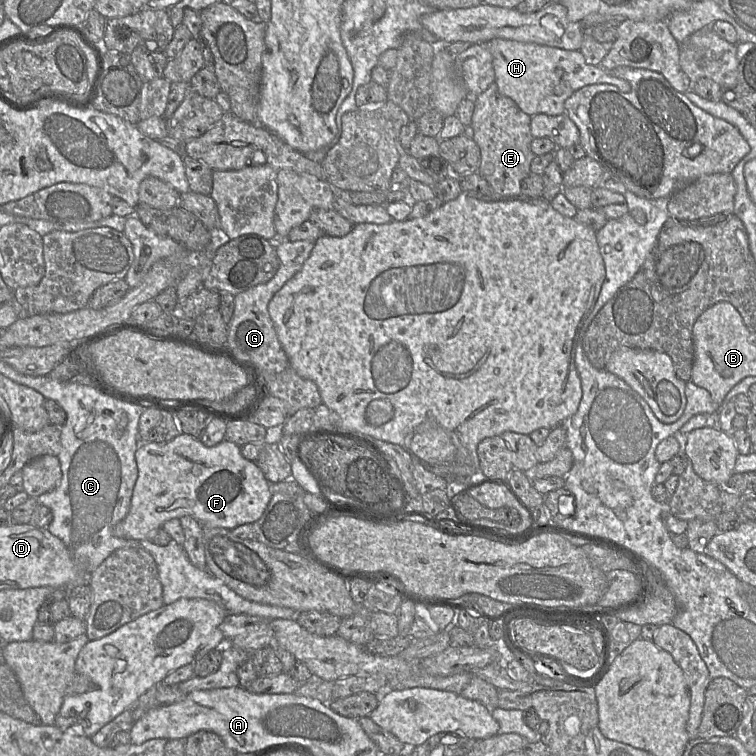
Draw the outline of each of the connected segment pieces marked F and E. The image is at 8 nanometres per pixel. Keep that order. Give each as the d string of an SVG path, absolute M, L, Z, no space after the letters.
M182 433L166 443L154 441L140 442L135 453L138 477L126 517L113 529L113 534L120 538L152 540L157 530L173 518L191 516L205 527L233 528L256 522L266 510L270 499L270 483L261 469L241 454L241 447L223 440L213 447L205 446L199 438Z
M495 83L474 97L475 109L470 124L471 137L481 151L478 172L499 196L521 194L521 182L531 174L531 162L535 155L531 150L534 137L531 134L531 116L524 113L510 98L498 91Z

